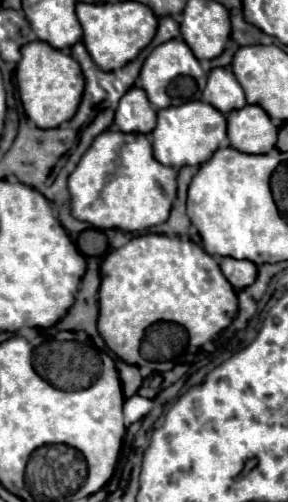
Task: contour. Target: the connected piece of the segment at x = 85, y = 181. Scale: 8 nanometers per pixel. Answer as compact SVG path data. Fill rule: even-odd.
M105 130L93 140L91 148L83 154L75 172L69 176L69 194L71 194L71 214L77 220L89 222L99 230L117 228L123 232L141 232L169 218L171 204L177 196L177 168L163 166L153 158L151 142L145 134L125 134Z

